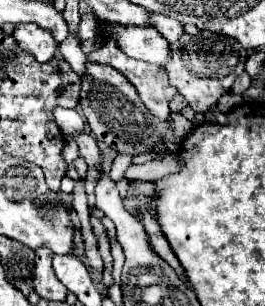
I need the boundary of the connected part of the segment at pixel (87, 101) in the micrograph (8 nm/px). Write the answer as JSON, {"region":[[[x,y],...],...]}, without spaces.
{"region":[[[93,62],[85,64],[79,104],[83,108],[83,116],[89,122],[91,134],[115,154],[139,156],[143,152],[149,152],[159,140],[163,140],[167,132],[175,136],[177,144],[183,144],[183,140],[195,128],[195,124],[189,122],[181,112],[171,112],[167,122],[157,122],[157,118],[153,118],[149,110],[145,110],[145,104],[137,98],[137,90],[133,90],[133,84],[121,72],[111,66],[101,66]]]}

